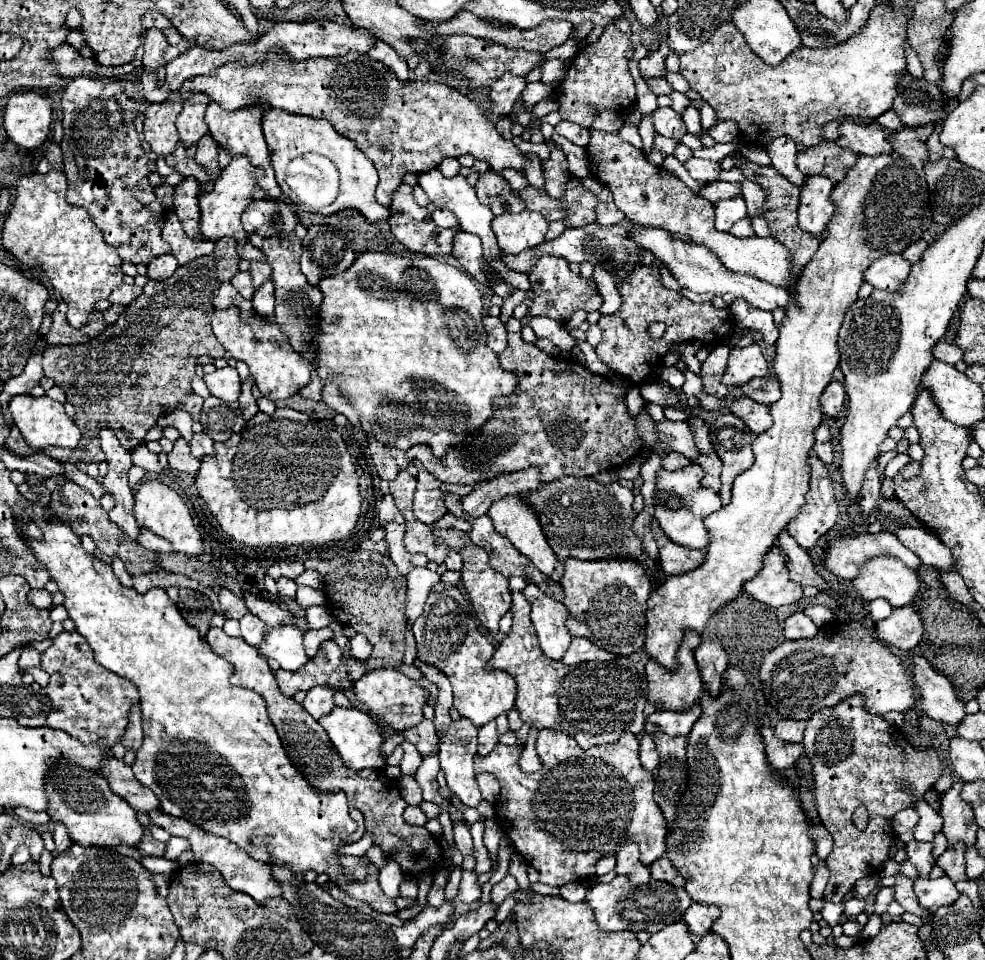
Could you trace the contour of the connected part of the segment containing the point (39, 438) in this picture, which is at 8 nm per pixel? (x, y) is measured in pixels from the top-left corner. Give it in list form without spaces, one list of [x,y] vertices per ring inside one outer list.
[[[16,395],[10,401],[10,413],[14,419],[14,425],[20,429],[22,437],[32,449],[46,449],[46,447],[68,447],[74,449],[80,441],[80,429],[74,425],[74,421],[66,415],[64,405],[58,401],[52,401],[48,397],[30,397],[30,395]]]

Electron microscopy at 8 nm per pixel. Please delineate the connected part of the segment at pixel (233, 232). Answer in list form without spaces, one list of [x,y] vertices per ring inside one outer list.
[[[236,157],[236,159],[232,159],[232,163],[226,169],[222,169],[218,179],[214,181],[214,189],[202,191],[198,195],[198,205],[200,205],[198,235],[200,235],[200,239],[216,241],[220,237],[232,237],[232,239],[236,239],[238,245],[246,243],[246,231],[242,229],[240,215],[248,207],[248,203],[252,201],[250,193],[254,189],[258,189],[258,179],[262,175],[264,175],[264,171],[252,167],[248,157]]]

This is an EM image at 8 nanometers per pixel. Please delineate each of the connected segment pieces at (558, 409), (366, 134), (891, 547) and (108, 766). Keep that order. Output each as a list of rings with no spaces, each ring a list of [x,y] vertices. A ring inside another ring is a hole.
[[[512,317],[506,327],[508,347],[498,353],[498,359],[518,375],[516,393],[508,395],[508,399],[496,399],[496,415],[480,431],[472,431],[470,441],[448,451],[442,463],[425,444],[406,451],[410,461],[420,459],[428,472],[444,483],[476,485],[526,467],[538,467],[542,483],[552,483],[562,475],[588,477],[616,469],[638,455],[644,443],[636,431],[636,419],[626,409],[626,387],[594,375],[574,359],[552,357],[536,345],[524,343],[518,319]]]
[[[272,53],[270,59],[266,59],[260,65],[242,67],[240,63],[228,63],[220,67],[220,71],[212,77],[188,79],[183,83],[180,92],[184,101],[193,93],[206,93],[226,111],[236,111],[266,101],[270,107],[284,109],[292,115],[306,115],[306,117],[330,121],[340,135],[352,139],[352,143],[356,143],[356,147],[374,163],[380,175],[380,183],[376,189],[376,199],[380,205],[390,205],[392,193],[402,183],[404,173],[430,171],[438,167],[438,163],[444,157],[460,157],[470,153],[474,159],[488,161],[494,171],[502,171],[506,167],[524,171],[524,163],[526,163],[526,157],[516,149],[516,145],[512,141],[506,141],[496,131],[494,123],[466,95],[448,87],[446,83],[436,83],[436,81],[402,83],[396,79],[396,75],[392,75],[392,71],[388,71],[388,67],[384,67],[380,61],[370,59],[368,55],[348,53],[338,59],[294,61],[288,59],[284,53]]]
[[[880,531],[876,535],[870,533],[852,533],[842,539],[836,539],[830,543],[824,567],[834,573],[840,579],[854,579],[858,575],[858,569],[864,561],[882,555],[892,553],[898,559],[902,559],[910,569],[918,569],[922,565],[920,557],[916,557],[912,551],[908,551],[894,533]]]
[[[106,759],[100,773],[108,779],[110,789],[120,795],[124,801],[128,801],[136,811],[150,813],[152,809],[158,809],[156,795],[148,791],[148,787],[140,785],[138,779],[132,773],[132,767],[118,759]]]

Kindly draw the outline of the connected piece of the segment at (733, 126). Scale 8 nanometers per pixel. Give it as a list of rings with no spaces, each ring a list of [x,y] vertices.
[[[733,120],[717,123],[708,130],[708,134],[716,143],[728,143],[737,139],[739,133],[738,125]]]

